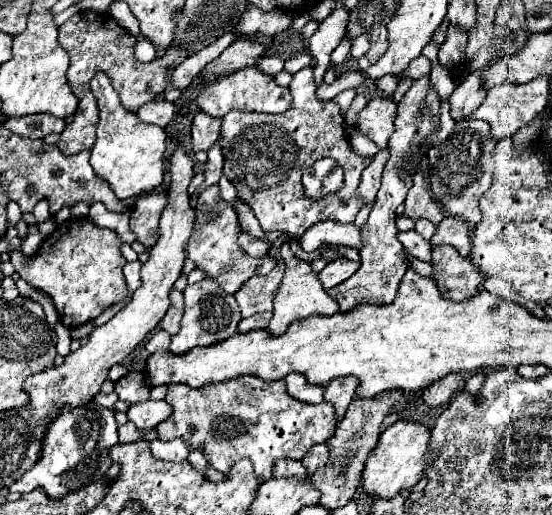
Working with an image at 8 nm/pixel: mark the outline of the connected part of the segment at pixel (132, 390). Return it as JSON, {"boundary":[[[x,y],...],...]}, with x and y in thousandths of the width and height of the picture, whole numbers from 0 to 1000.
{"boundary":[[[236,722],[221,730],[214,742],[207,742],[207,761],[217,769],[221,781],[250,784],[272,773],[272,753],[261,746],[257,722]]]}

